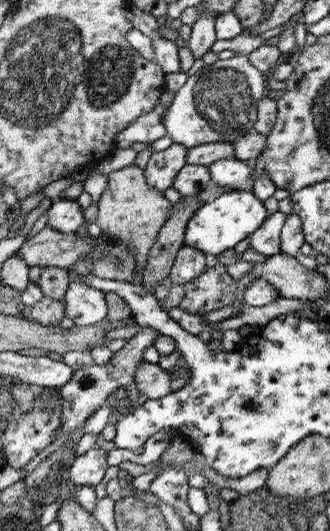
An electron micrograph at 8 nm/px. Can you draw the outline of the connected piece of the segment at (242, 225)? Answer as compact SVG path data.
M227 191L208 200L197 210L188 222L185 233L185 246L198 248L211 259L234 249L242 240L249 238L268 218L264 201L258 199L253 191Z

